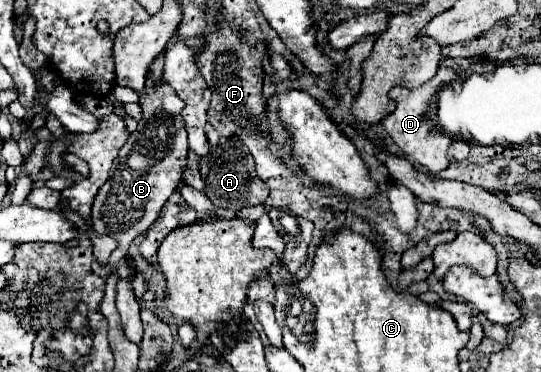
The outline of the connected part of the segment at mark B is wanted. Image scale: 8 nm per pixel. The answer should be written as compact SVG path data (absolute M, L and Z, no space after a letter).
M162 83L150 95L140 95L140 105L142 119L138 121L138 129L130 133L130 139L120 149L108 181L100 187L92 203L92 227L100 233L114 235L118 241L118 249L110 257L112 267L126 257L132 241L156 221L160 209L176 191L188 163L188 133L180 115L184 101L178 93Z

